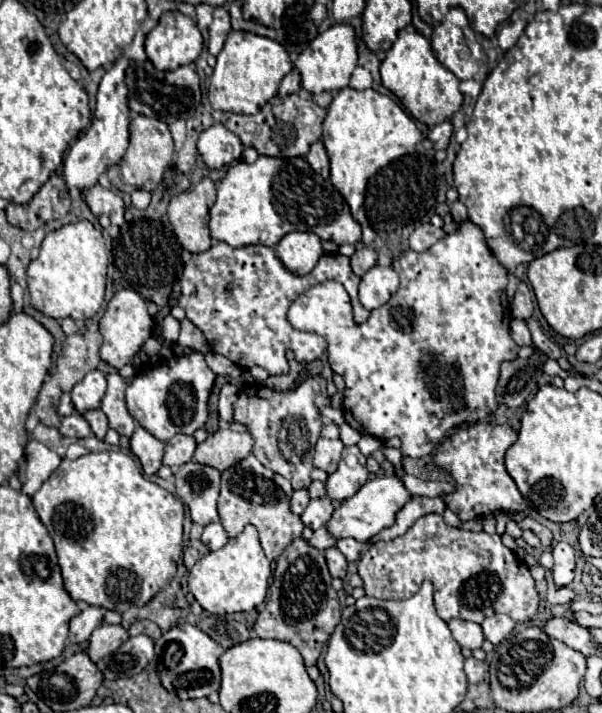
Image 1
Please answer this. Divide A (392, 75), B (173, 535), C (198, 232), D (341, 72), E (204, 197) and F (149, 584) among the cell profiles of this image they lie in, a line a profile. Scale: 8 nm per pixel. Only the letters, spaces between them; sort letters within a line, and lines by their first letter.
A
B F
C E
D

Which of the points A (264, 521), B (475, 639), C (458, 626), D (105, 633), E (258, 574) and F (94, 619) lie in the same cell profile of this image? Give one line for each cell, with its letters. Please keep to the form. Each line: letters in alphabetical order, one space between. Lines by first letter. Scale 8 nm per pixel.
A
B C
D
E
F

